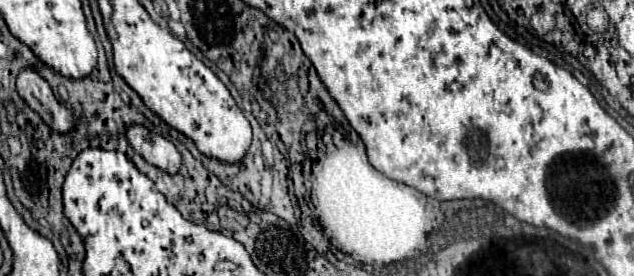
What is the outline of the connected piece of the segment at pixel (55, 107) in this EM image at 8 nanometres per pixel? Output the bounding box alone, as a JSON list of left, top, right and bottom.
[17,68,73,134]

